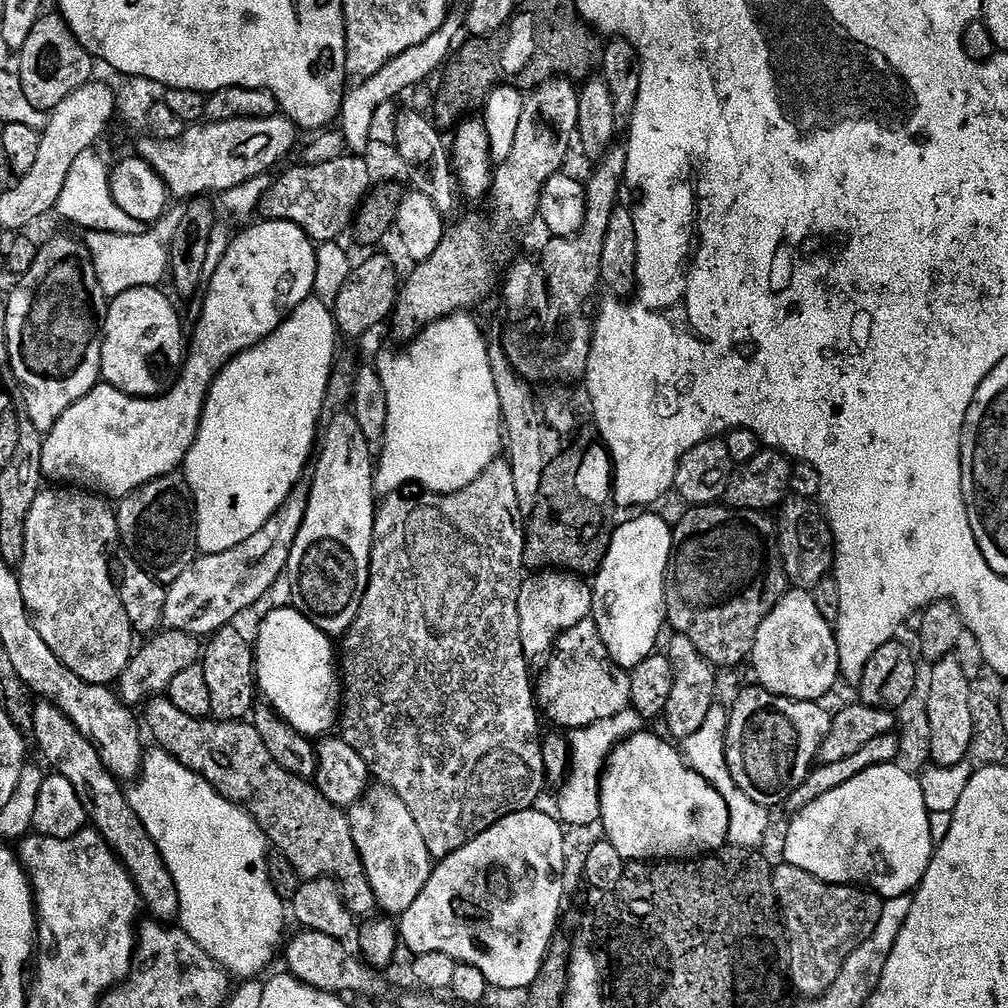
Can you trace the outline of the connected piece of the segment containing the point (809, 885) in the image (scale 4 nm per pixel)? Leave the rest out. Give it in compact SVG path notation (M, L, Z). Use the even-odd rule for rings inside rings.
M787 862L775 865L772 874L772 885L776 891L776 903L782 913L782 923L790 937L790 984L804 995L804 998L815 998L826 993L839 978L846 961L863 942L872 936L879 924L885 908L885 901L871 890L865 890L851 884L831 884L798 870L798 866Z

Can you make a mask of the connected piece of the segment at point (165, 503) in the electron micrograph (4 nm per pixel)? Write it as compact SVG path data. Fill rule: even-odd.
M183 475L163 476L127 497L118 508L120 534L131 554L154 579L165 586L173 584L201 555L196 537L196 501Z

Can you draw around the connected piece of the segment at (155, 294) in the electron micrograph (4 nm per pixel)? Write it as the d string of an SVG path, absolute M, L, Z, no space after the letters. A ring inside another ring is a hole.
M159 287L126 290L108 305L108 319L102 325L104 345L100 375L103 383L111 384L128 396L161 395L160 380L168 380L168 372L160 372L160 368L172 368L168 360L186 359L186 332L184 336L180 316L162 291ZM136 368L140 368L140 372L144 372L144 368L156 368L156 372L152 372L152 384L136 380Z

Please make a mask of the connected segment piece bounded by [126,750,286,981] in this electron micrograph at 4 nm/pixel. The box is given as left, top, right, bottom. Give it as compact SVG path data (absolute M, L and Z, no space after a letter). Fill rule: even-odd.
M155 751L145 755L144 767L135 783L127 789L126 795L128 804L140 817L144 829L160 848L162 858L175 880L180 898L179 921L189 938L198 942L198 946L202 946L202 950L206 950L233 977L240 976L241 981L263 977L263 972L271 966L276 956L280 939L281 944L285 939L286 902L272 885L270 841L251 813L221 796L216 785L205 776L199 776L169 752Z

